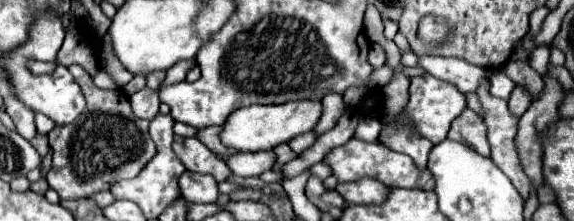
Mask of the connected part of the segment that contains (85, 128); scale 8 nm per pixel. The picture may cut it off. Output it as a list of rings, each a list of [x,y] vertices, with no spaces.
[[[70,65],[68,69],[76,83],[82,85],[88,105],[84,115],[74,123],[58,125],[48,133],[54,155],[46,181],[60,195],[60,199],[82,199],[96,191],[110,189],[114,181],[136,177],[156,155],[156,145],[148,133],[150,121],[134,115],[126,93],[118,89],[98,89],[80,65]]]

